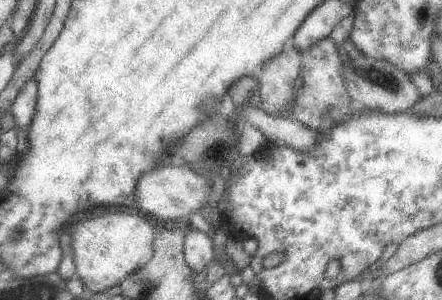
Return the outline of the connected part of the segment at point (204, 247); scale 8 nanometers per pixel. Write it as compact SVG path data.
M188 226L183 238L184 262L190 266L190 270L198 274L212 261L212 241L210 236L200 232L192 226Z

